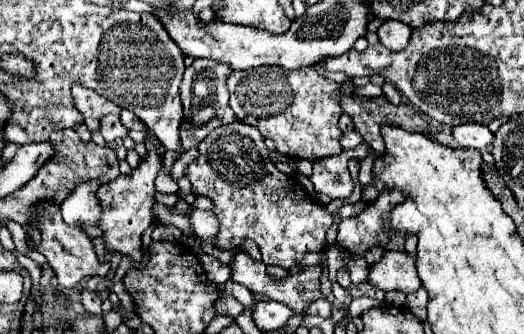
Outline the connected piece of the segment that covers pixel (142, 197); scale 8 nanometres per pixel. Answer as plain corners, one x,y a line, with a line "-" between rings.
149,134
145,140
147,156
139,160
137,168
131,170
131,174
121,174
115,180
103,184
97,190
97,196
103,206
103,218
99,222
99,228
103,228
103,240
109,250
117,250
121,254
129,254
133,260
141,262
141,234
151,226
153,222
153,208
157,206
155,194
155,178
163,170
163,154
159,154
161,142
155,138
155,134

